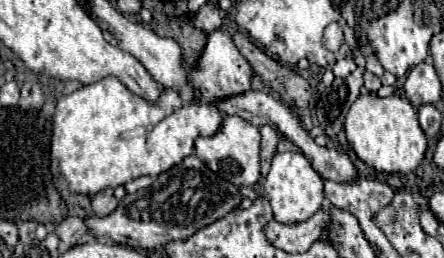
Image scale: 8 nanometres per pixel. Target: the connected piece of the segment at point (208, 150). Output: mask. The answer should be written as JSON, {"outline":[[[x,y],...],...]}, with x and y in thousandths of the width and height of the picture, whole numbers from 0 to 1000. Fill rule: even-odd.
{"outline":[[[505,446],[495,500],[477,531],[446,531],[437,578],[468,655],[527,717],[577,717],[586,702],[586,508],[536,446]]]}

